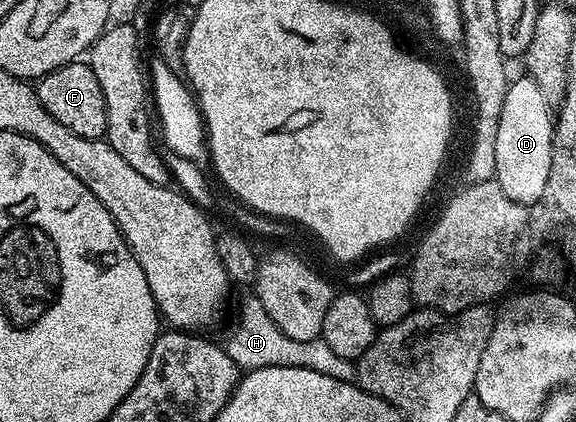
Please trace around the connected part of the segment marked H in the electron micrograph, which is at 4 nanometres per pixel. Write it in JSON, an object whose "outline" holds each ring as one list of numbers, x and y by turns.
{"outline":[[251,294,249,298,239,308,239,317,235,320,235,325,231,328,231,333,225,341,225,349,229,358,241,370,253,368,264,368,265,366,293,366,295,369,307,369,316,371,329,378,336,378,338,381,353,382,357,376,357,366,352,360,340,358,333,353,329,344,322,337,309,339,304,342,289,338,289,334,281,334,265,314,265,306,261,306,258,296]]}

